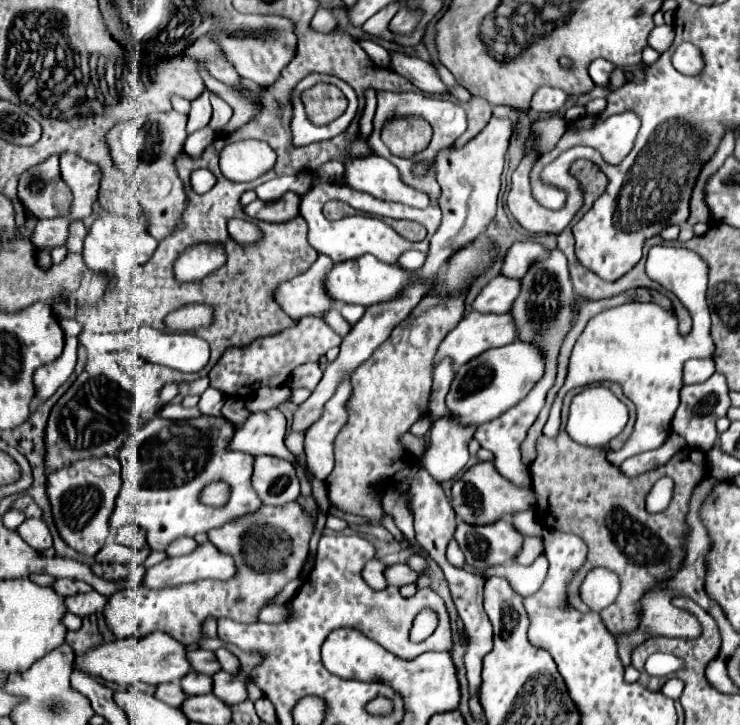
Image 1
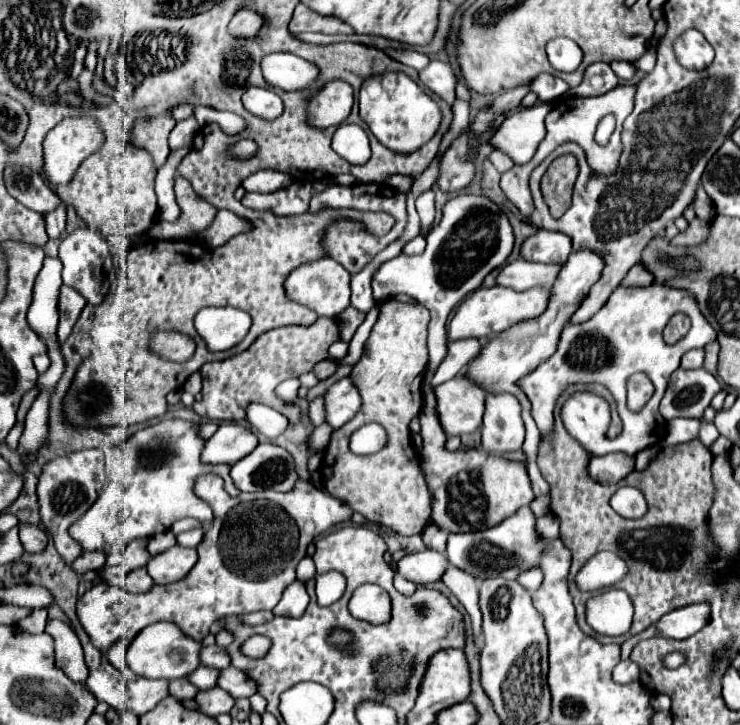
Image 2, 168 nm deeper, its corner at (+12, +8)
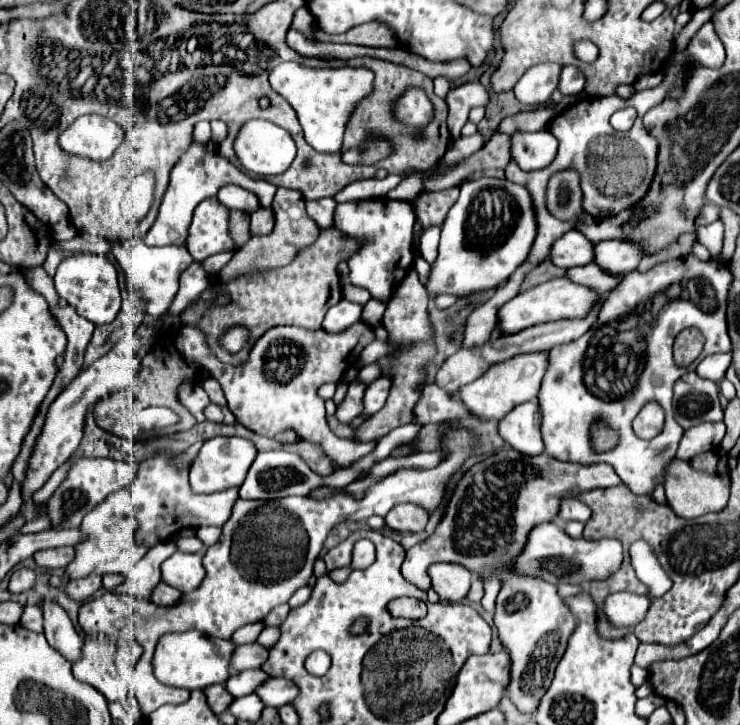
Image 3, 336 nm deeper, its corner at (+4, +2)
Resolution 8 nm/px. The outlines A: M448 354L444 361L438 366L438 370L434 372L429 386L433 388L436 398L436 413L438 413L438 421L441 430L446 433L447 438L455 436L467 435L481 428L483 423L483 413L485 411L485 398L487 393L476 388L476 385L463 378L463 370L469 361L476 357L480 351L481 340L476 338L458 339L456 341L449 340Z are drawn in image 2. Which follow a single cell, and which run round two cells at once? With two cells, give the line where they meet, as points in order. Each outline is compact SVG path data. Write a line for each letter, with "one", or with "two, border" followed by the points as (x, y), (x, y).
A: two, border (461, 373), (447, 380), (433, 388)

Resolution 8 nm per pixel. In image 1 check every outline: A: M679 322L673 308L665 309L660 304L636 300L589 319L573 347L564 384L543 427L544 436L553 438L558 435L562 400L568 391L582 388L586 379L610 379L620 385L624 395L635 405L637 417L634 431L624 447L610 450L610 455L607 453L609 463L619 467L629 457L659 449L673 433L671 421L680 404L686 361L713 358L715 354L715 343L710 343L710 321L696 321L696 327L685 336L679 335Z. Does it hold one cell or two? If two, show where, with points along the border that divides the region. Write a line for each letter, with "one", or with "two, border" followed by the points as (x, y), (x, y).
A: one

